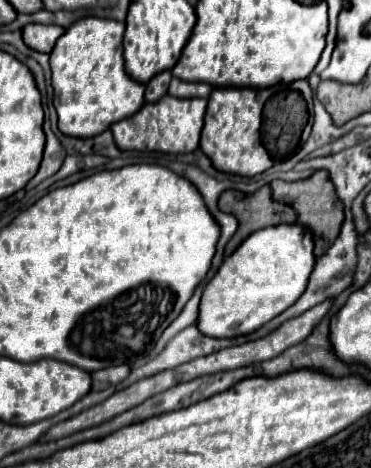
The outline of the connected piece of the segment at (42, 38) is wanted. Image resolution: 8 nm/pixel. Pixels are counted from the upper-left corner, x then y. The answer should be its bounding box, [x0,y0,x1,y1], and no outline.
[22,24,64,52]

